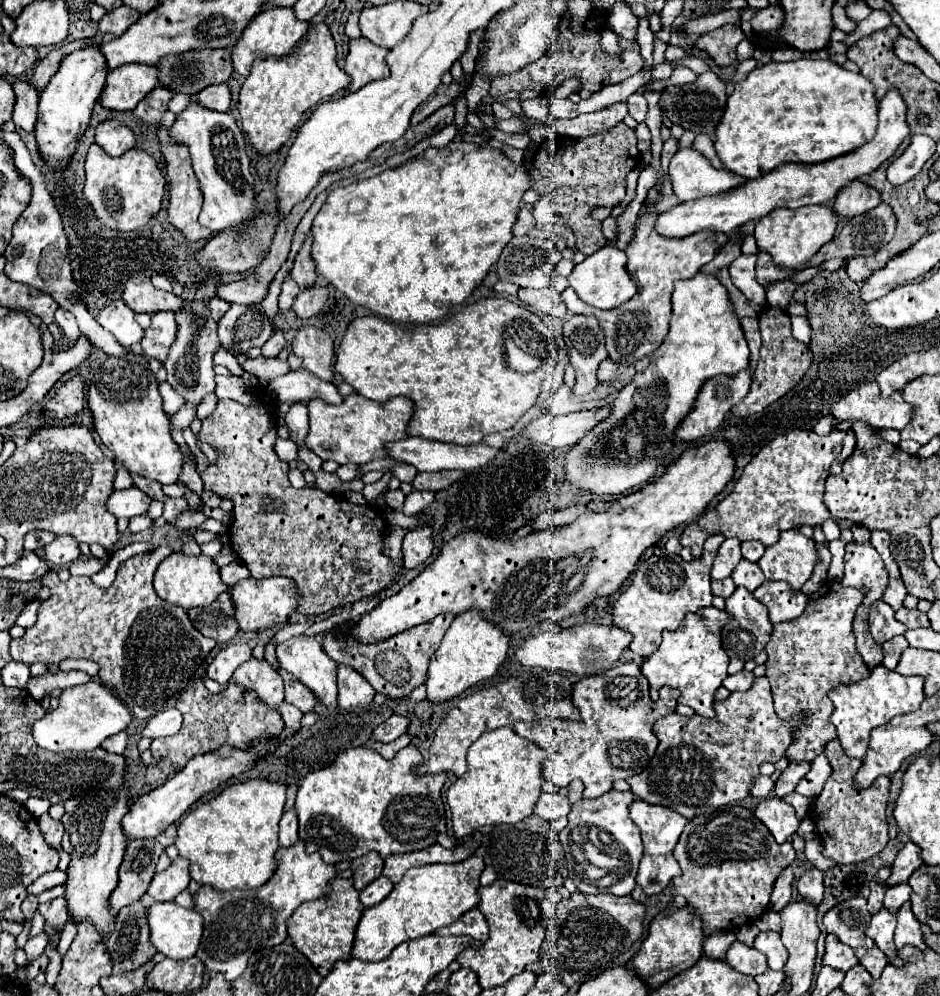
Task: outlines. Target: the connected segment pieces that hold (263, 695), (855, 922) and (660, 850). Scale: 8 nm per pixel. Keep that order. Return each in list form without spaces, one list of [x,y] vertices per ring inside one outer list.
[[[250,658],[248,662],[240,664],[230,682],[248,686],[250,690],[256,692],[258,700],[266,704],[272,710],[278,710],[280,704],[284,702],[284,684],[278,672],[272,670],[272,666],[266,660],[256,660]]]
[[[856,896],[850,900],[844,900],[830,908],[824,914],[824,926],[830,934],[838,936],[844,944],[850,948],[874,948],[872,938],[866,936],[866,928],[870,924],[870,912],[866,908],[866,898]]]
[[[634,800],[630,806],[630,818],[634,820],[634,824],[640,828],[642,832],[642,842],[644,842],[644,856],[642,856],[642,862],[640,862],[640,870],[638,870],[638,886],[644,890],[646,896],[650,894],[658,894],[662,892],[668,882],[674,878],[674,876],[680,876],[680,866],[678,862],[674,860],[672,856],[672,850],[686,826],[686,818],[680,816],[678,812],[666,808],[666,806],[658,806],[658,804],[648,804],[644,800]]]

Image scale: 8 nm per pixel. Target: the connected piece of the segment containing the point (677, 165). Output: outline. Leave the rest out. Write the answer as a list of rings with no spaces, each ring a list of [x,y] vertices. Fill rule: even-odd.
[[[680,148],[672,156],[668,176],[672,190],[680,202],[718,194],[744,182],[744,178],[728,170],[712,168],[712,164],[694,148]]]

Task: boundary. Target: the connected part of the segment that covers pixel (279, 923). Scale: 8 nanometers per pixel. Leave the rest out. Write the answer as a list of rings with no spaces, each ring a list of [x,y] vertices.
[[[302,842],[288,850],[280,848],[274,860],[278,864],[274,876],[260,888],[218,892],[212,886],[202,886],[194,894],[194,910],[204,918],[204,934],[196,958],[208,972],[222,972],[228,980],[236,980],[244,972],[250,952],[282,944],[288,938],[286,920],[300,904],[324,898],[328,882],[336,876],[336,868],[324,864],[318,854],[306,854]]]

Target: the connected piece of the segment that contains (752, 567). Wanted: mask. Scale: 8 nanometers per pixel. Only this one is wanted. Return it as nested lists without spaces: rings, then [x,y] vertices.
[[[740,560],[740,564],[732,572],[732,580],[736,582],[736,586],[744,586],[750,592],[754,592],[754,588],[764,582],[764,574],[758,564],[748,562],[748,560]]]

